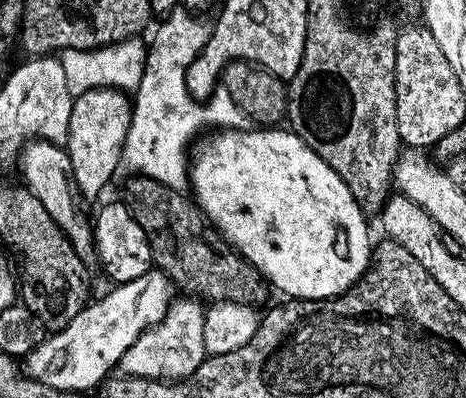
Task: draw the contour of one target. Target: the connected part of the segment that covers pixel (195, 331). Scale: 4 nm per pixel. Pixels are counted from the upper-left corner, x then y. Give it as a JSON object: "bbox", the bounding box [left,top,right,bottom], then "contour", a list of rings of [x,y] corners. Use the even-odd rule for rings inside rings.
{"bbox":[118,299,205,382],"contour":[[[184,299],[188,301],[173,300],[165,313],[165,317],[156,325],[150,326],[144,333],[138,335],[138,339],[130,344],[129,350],[122,355],[118,369],[125,377],[145,377],[151,381],[174,382],[181,381],[183,377],[189,377],[205,359],[204,344],[202,343],[202,323],[204,322],[205,306],[196,299]]]}

